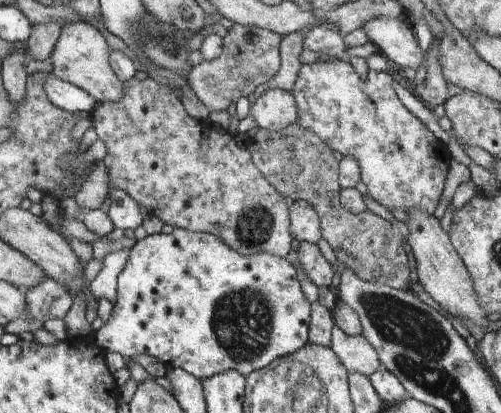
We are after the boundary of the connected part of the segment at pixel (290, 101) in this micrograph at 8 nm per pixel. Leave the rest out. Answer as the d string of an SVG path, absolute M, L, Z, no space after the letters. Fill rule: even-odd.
M281 88L266 90L251 104L249 113L258 127L274 132L299 121L293 92Z

